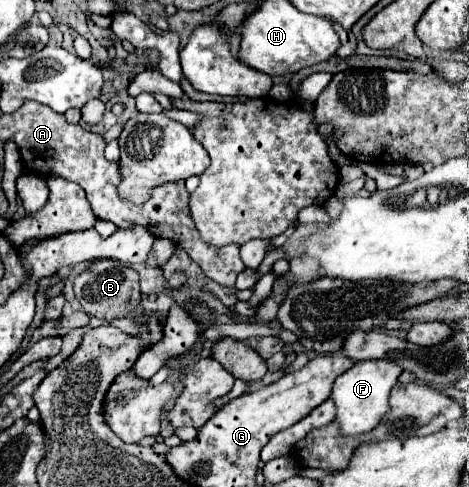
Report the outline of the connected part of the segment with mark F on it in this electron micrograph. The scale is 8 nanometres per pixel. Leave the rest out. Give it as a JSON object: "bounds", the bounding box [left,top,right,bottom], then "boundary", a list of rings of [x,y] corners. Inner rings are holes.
{"bounds":[332,360,402,436],"boundary":[[[364,360],[356,362],[352,370],[348,370],[344,376],[340,376],[334,382],[332,400],[336,402],[336,420],[340,422],[340,434],[344,436],[358,436],[364,432],[370,432],[374,426],[380,424],[382,414],[386,414],[388,408],[388,396],[392,386],[398,382],[398,376],[402,374],[400,366],[396,362],[388,360]]]}

